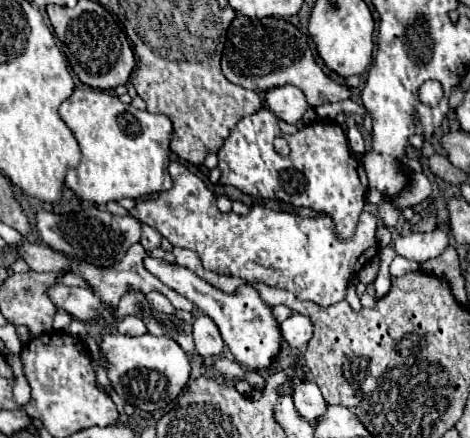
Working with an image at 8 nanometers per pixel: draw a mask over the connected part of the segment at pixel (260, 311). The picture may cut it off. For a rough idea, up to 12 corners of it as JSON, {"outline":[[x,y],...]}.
{"outline":[[147,257],[159,281],[215,321],[241,365],[273,367],[283,343],[253,285],[229,295],[187,267]]}

